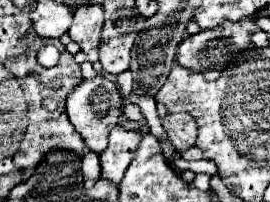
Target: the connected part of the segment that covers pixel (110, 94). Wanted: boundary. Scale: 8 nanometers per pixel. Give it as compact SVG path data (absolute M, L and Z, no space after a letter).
M101 76L81 80L81 84L67 96L67 116L75 126L75 130L81 134L81 138L85 140L85 146L97 154L103 152L109 132L113 126L117 126L121 116L121 92L117 84Z

